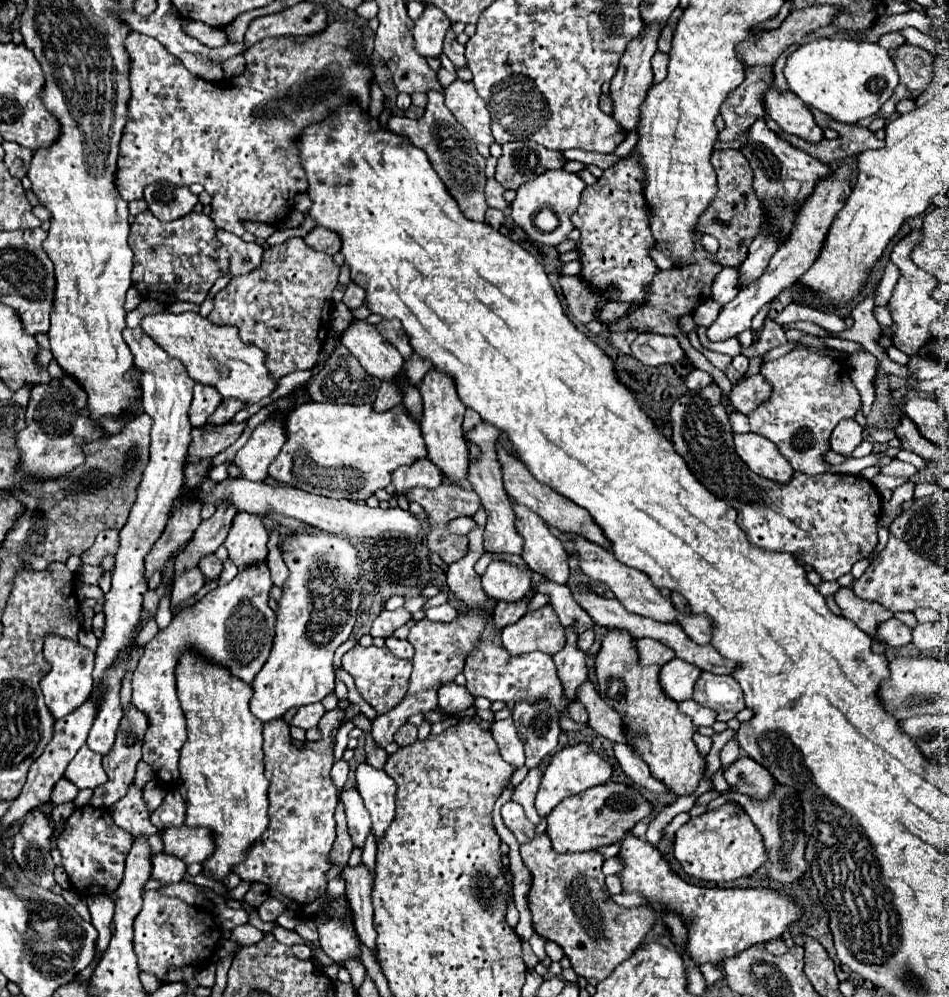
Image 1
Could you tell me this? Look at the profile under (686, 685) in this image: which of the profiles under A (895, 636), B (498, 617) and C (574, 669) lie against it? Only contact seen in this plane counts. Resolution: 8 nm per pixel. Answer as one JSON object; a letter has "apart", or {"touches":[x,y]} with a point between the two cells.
{"A":"apart","B":"apart","C":"apart"}

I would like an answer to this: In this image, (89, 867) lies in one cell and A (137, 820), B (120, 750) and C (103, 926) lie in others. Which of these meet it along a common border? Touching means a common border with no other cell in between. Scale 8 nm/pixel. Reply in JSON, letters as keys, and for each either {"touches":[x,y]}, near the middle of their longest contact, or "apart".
{"A":{"touches":[119,826]},"B":{"touches":[97,806]},"C":{"touches":[97,893]}}

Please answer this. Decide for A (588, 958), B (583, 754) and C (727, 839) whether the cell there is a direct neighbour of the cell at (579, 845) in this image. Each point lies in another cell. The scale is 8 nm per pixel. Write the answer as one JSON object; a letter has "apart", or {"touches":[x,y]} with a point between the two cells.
{"A":{"touches":[565,853]},"B":{"touches":[577,794]},"C":"apart"}

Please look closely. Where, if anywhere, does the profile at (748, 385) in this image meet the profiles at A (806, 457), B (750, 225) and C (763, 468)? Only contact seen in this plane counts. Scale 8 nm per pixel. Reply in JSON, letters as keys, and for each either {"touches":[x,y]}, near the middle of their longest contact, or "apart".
{"A":{"touches":[769,393]},"B":"apart","C":"apart"}

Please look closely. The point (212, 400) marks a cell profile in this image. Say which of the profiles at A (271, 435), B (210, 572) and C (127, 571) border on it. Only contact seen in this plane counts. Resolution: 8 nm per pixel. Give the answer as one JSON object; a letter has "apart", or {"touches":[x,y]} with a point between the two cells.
{"A":"apart","B":"apart","C":{"touches":[189,407]}}

